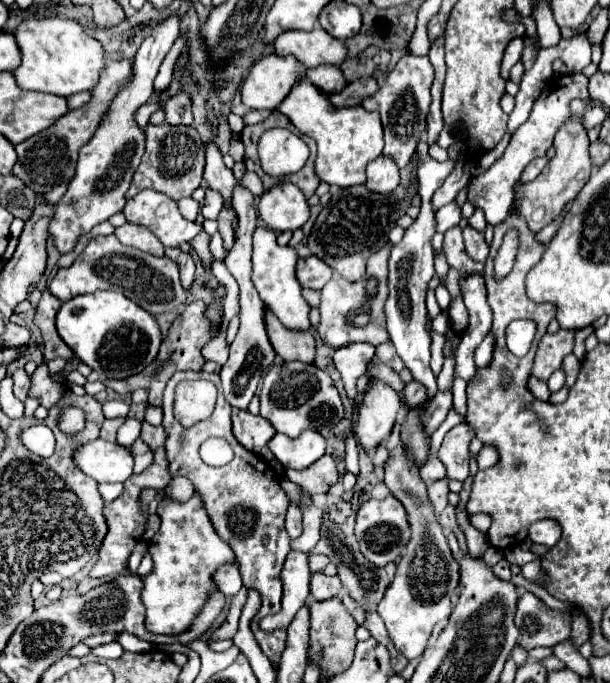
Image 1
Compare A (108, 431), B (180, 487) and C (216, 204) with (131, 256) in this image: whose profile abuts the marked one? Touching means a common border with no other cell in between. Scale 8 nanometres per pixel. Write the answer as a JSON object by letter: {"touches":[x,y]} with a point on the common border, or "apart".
{"A":"apart","B":"apart","C":"apart"}

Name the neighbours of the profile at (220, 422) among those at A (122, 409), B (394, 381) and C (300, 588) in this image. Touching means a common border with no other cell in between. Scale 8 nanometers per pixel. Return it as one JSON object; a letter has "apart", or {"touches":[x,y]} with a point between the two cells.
{"A":"apart","B":"apart","C":{"touches":[281,601]}}

